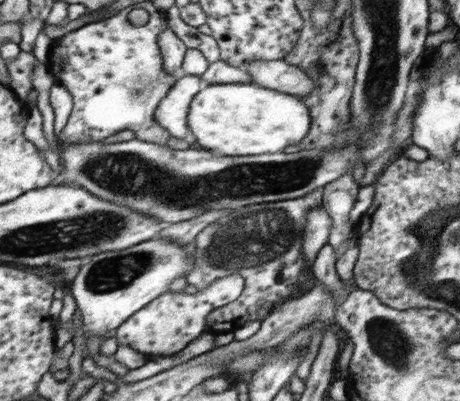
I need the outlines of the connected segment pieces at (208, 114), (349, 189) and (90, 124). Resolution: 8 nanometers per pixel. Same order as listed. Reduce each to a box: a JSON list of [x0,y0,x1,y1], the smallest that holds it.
[[188,84,313,157],[322,171,359,248],[47,1,180,145]]

